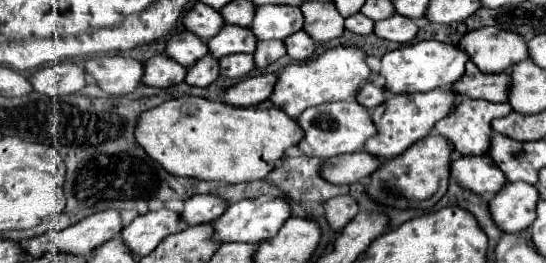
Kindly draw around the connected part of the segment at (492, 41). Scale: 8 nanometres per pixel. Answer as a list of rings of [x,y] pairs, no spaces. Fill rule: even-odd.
[[[482,27],[462,37],[460,47],[484,73],[504,73],[508,67],[528,59],[526,41],[512,31]]]

